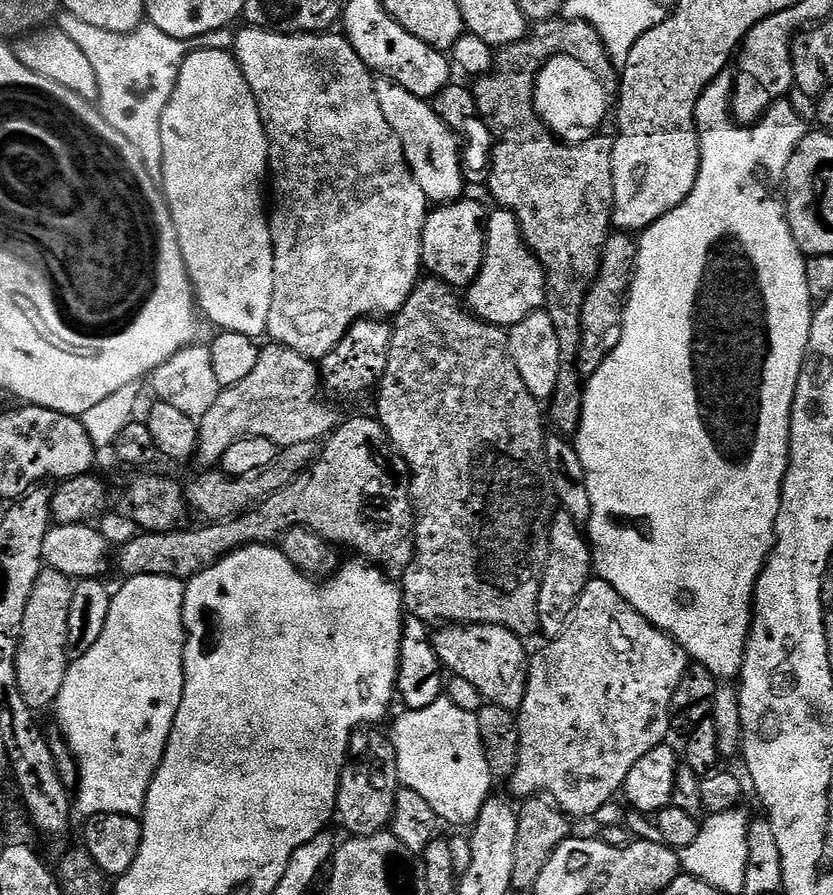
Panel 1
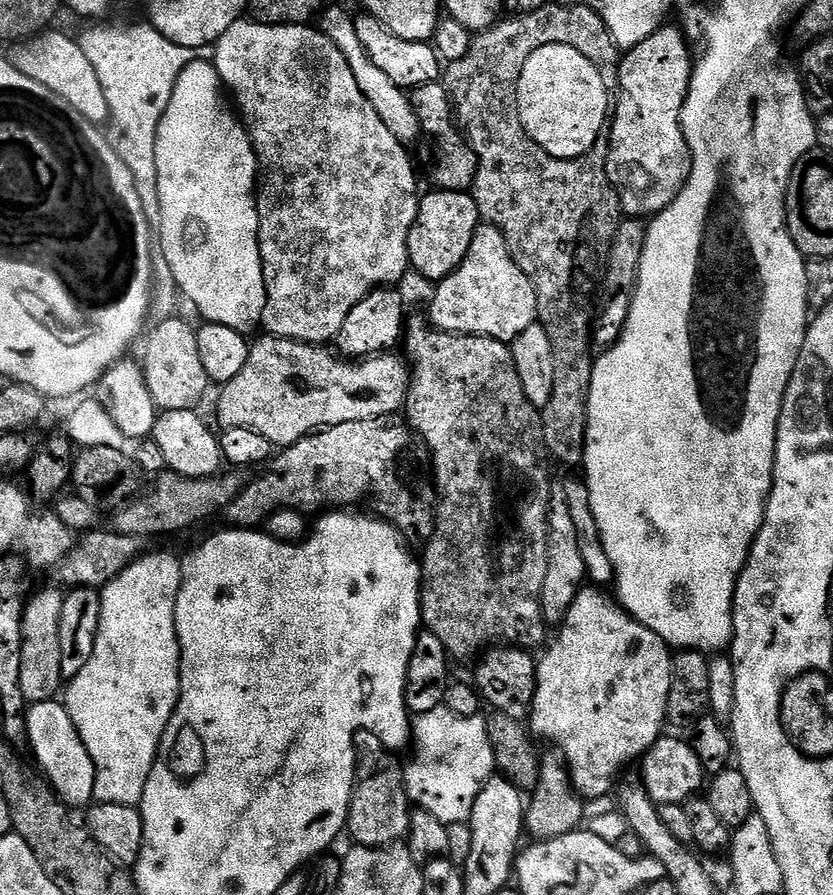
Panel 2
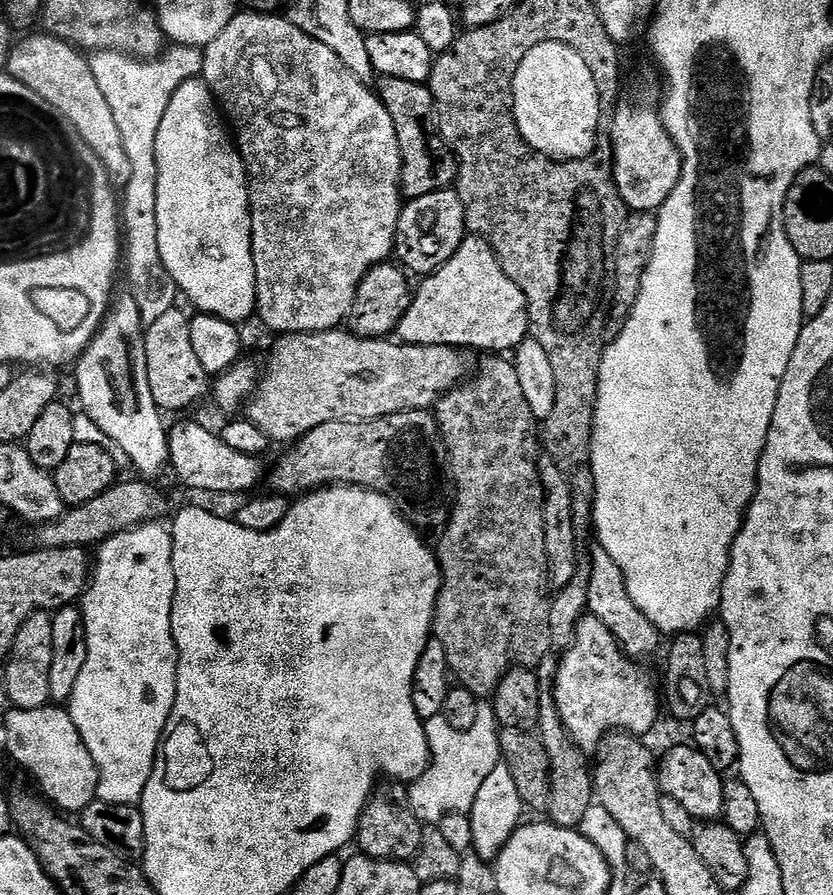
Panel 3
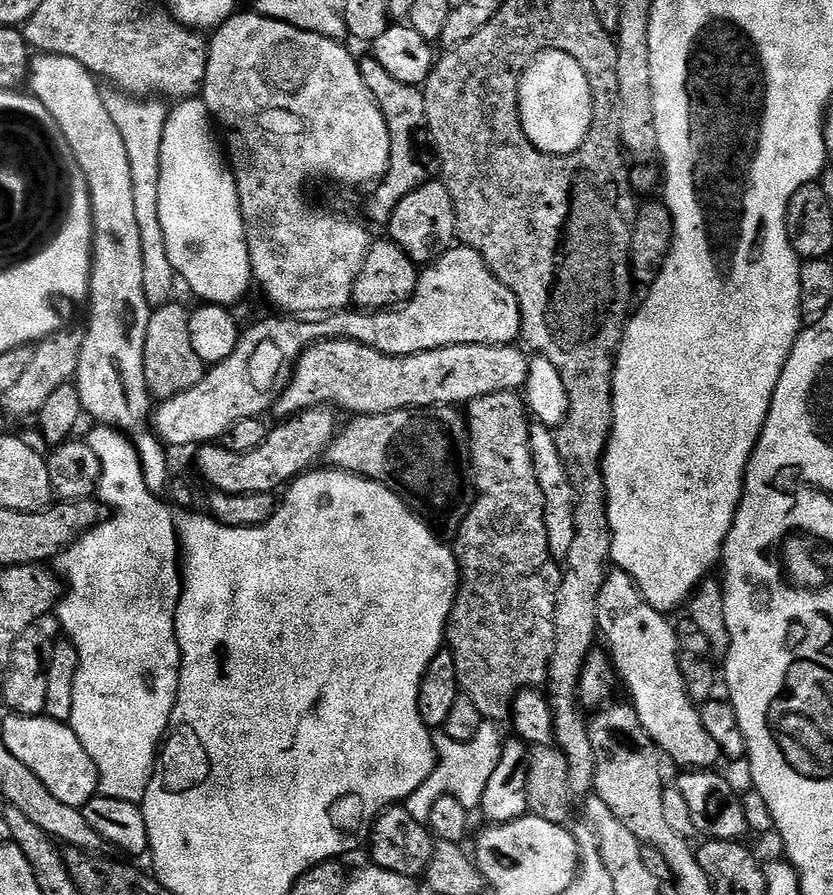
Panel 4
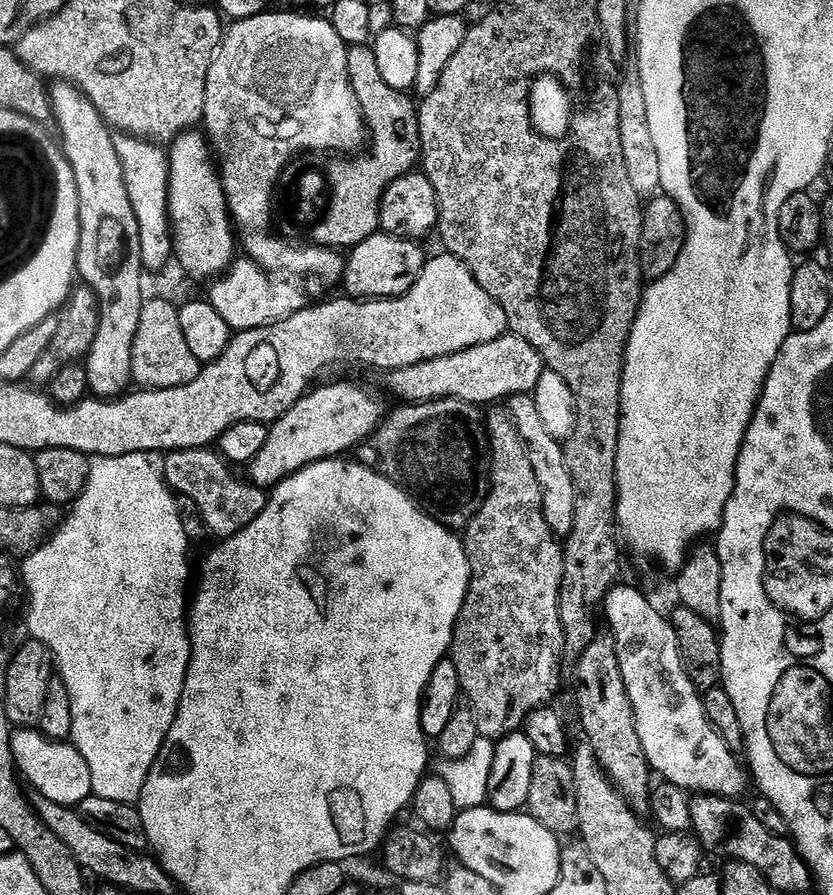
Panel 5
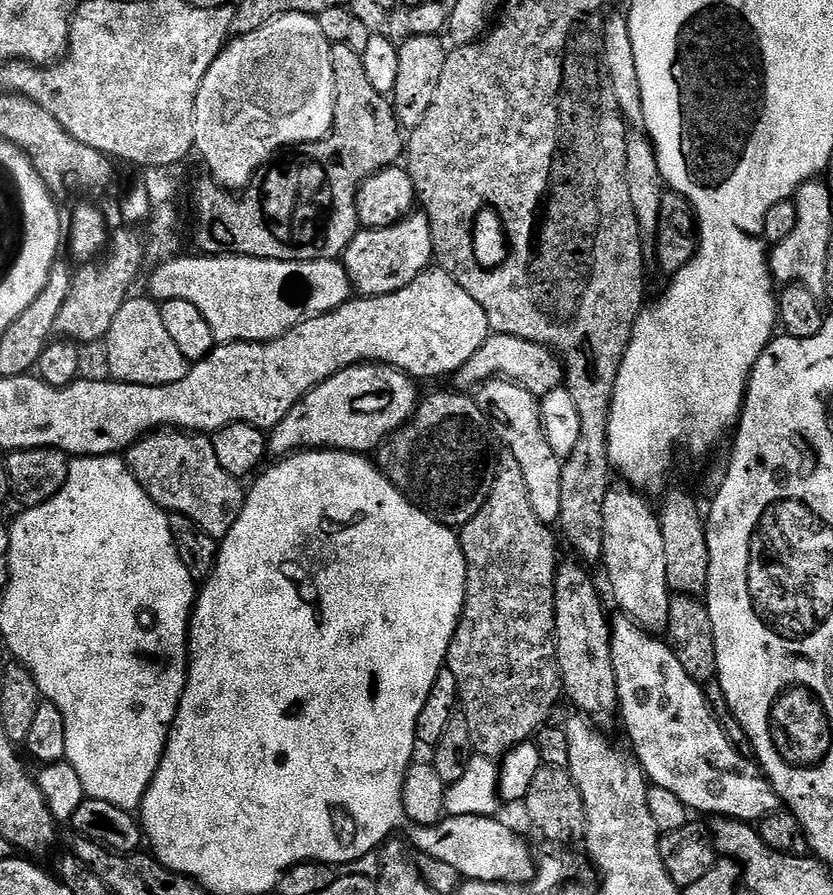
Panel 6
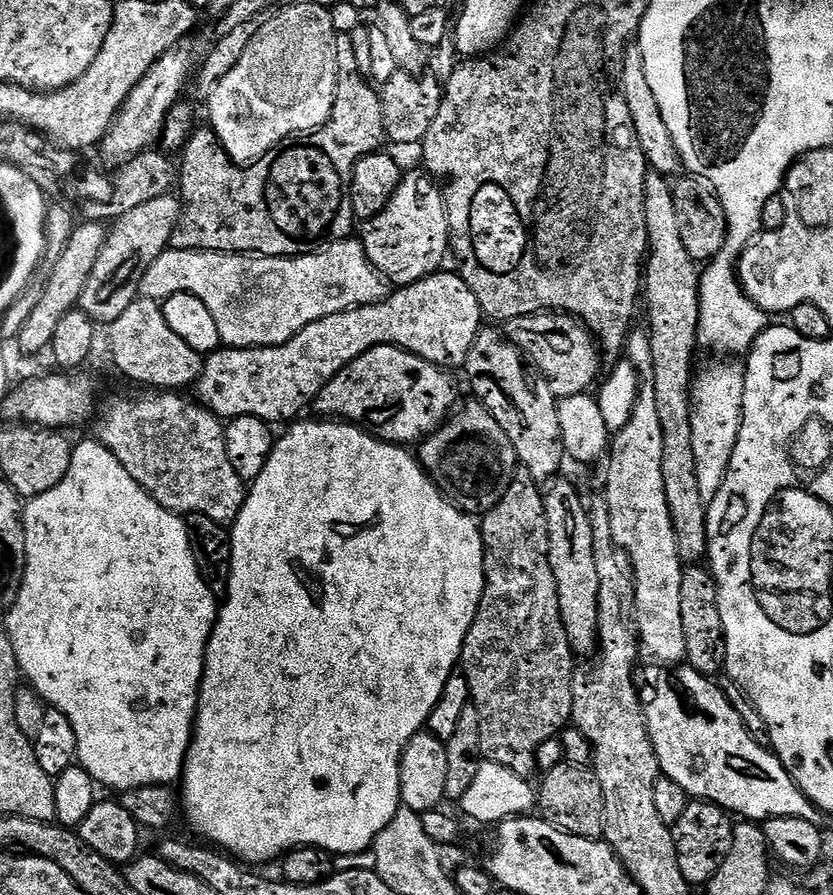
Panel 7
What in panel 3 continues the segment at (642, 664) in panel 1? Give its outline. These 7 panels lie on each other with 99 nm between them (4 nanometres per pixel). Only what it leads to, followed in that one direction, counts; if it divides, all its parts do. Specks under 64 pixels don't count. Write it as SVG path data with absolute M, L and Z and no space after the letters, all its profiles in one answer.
M585 614L578 622L572 645L560 656L560 669L556 672L554 691L558 714L562 714L562 722L570 738L574 738L576 745L584 752L595 753L609 733L625 732L644 738L655 726L656 719L660 716L660 708L662 712L662 696L661 693L660 696L656 693L655 682L648 677L647 670L640 664L643 663L637 662L622 651L614 634L606 630L606 622L591 614Z

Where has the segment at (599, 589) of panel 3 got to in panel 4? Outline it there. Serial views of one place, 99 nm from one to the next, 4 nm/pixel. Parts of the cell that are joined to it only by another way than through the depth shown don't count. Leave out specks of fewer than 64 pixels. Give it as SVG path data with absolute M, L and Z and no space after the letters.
M619 570L609 571L606 582L602 586L602 594L598 594L598 632L601 637L604 636L608 639L608 645L606 645L607 651L610 653L610 659L614 665L615 671L618 673L619 679L628 687L628 692L632 695L630 698L630 704L636 709L637 716L641 720L641 726L648 732L649 737L652 739L653 744L659 748L659 751L663 753L665 757L668 756L676 764L681 764L679 767L684 770L712 770L717 767L716 763L721 763L722 757L718 750L718 742L714 742L710 738L710 734L706 734L706 730L702 726L702 718L700 717L699 707L688 696L688 691L684 685L684 679L682 678L682 670L680 669L680 641L677 637L676 630L671 620L665 613L659 612L654 606L650 606L644 601L644 595L641 594L636 588L634 583L626 573Z

